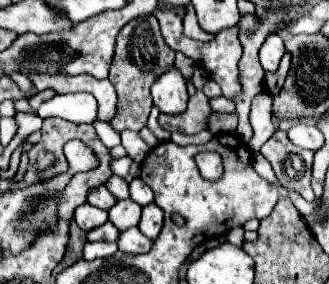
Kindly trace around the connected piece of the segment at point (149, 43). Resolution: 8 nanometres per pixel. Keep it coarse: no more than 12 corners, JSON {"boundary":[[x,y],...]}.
{"boundary":[[154,16],[116,38],[110,82],[118,112],[110,126],[142,130],[150,86],[174,66]]}

